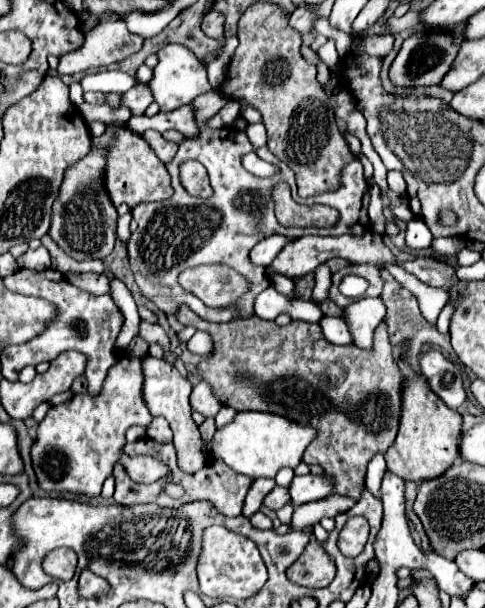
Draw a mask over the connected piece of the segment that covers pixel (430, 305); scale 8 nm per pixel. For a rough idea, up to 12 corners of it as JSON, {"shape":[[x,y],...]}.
{"shape":[[402,266],[384,268],[414,294],[422,316],[436,318],[450,298],[448,288],[432,288]]}

